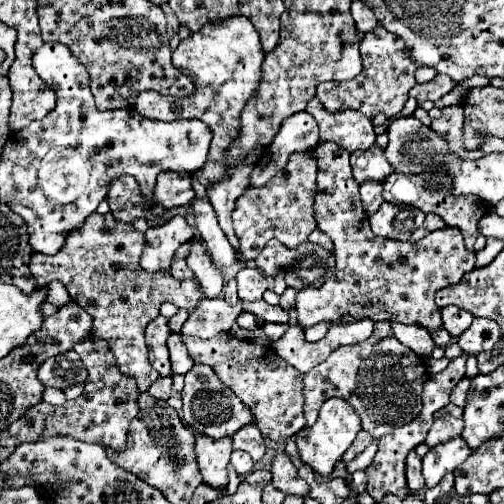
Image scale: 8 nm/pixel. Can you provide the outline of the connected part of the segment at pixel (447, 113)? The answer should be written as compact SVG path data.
M449 106L443 108L441 118L431 122L431 130L441 134L449 142L451 154L463 158L463 160L477 160L485 156L483 152L465 152L461 138L463 138L463 106Z

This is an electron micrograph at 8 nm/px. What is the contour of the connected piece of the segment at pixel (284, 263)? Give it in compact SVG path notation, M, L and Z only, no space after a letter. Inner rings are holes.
M269 240L267 246L261 250L261 254L255 260L255 266L265 274L265 276L277 276L279 272L283 272L285 282L289 288L295 290L305 290L305 288L319 288L321 284L327 282L327 278L331 278L335 274L335 258L329 250L321 248L319 244L313 244L309 240L301 242L297 248L289 250L283 244L279 244L277 240Z

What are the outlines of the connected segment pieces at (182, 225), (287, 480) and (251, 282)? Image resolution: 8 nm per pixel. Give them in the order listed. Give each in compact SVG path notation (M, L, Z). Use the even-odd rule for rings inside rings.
M175 216L169 222L149 228L145 234L145 248L141 254L141 268L145 272L169 270L175 252L181 244L195 238L195 228L191 228L183 216Z
M277 454L273 460L271 472L273 472L273 486L277 490L281 490L283 494L293 494L293 496L307 496L309 494L309 484L299 478L289 456Z
M245 266L237 274L237 288L239 288L239 298L243 302L255 302L261 300L263 292L267 290L267 278L251 266Z

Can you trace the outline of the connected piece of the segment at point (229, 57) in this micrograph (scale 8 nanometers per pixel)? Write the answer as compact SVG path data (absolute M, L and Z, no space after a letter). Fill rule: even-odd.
M231 16L213 24L207 24L199 32L191 32L187 38L181 40L181 44L173 50L173 66L181 68L185 74L191 76L197 90L195 96L187 98L173 98L173 96L161 96L159 92L147 90L141 92L135 100L135 110L151 120L179 120L179 118L197 118L205 122L211 132L211 150L209 158L203 170L193 174L193 188L197 192L197 198L207 196L207 184L211 180L223 180L227 176L227 166L223 162L223 152L239 136L239 116L245 108L247 100L255 92L261 80L261 64L263 64L263 48L259 42L259 34L253 28L253 24L245 16Z

